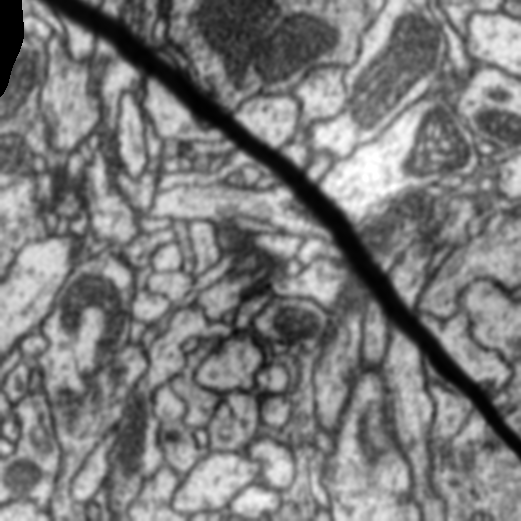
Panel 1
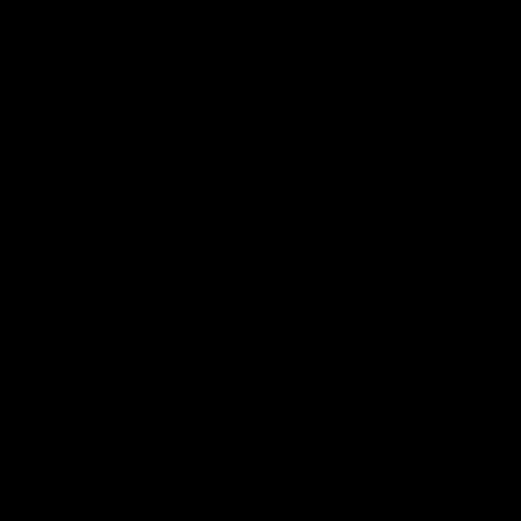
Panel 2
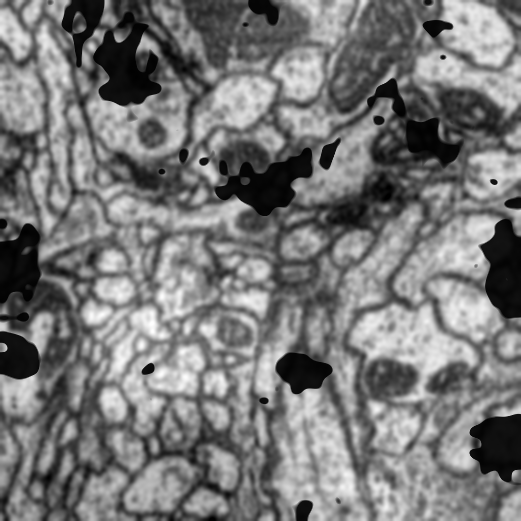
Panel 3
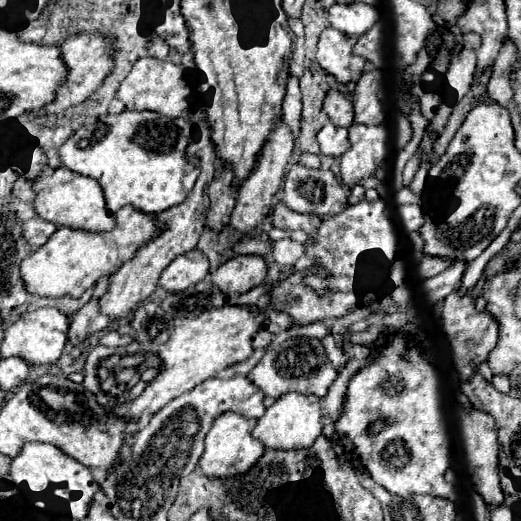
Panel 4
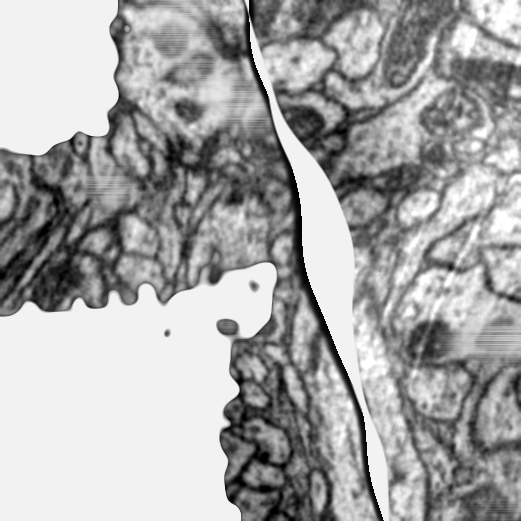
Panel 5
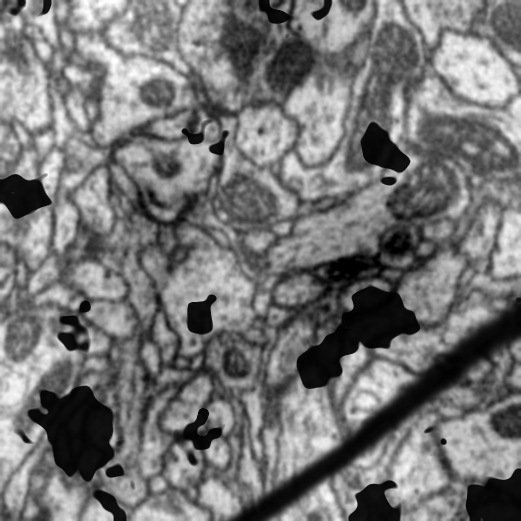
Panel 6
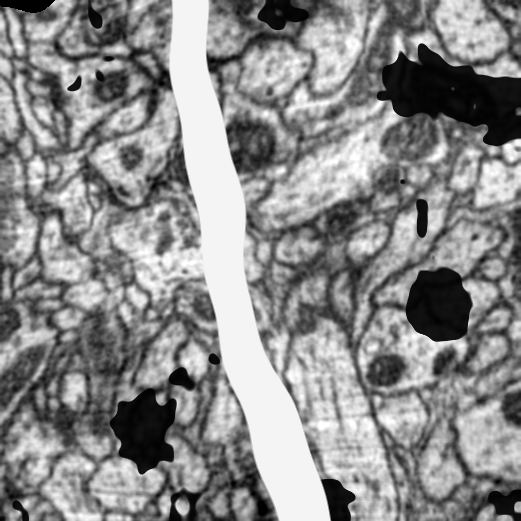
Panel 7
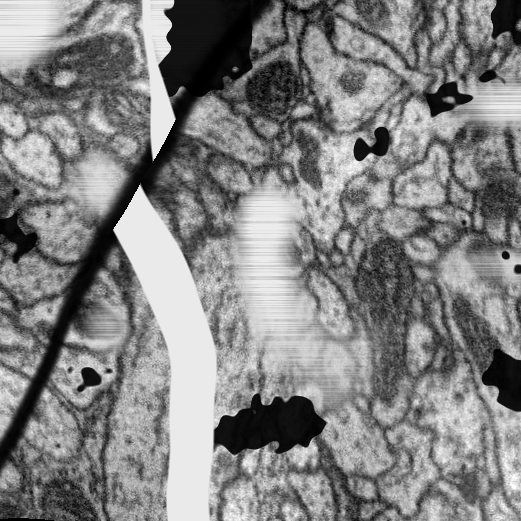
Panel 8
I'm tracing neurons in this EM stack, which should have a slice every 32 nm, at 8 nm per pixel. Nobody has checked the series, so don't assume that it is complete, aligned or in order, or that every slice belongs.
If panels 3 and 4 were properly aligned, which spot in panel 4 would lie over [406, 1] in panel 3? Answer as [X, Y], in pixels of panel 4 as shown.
[119, 512]

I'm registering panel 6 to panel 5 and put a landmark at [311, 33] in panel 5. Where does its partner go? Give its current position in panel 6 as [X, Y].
[276, 102]

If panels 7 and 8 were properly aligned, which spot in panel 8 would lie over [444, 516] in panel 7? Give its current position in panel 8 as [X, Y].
[47, 467]

